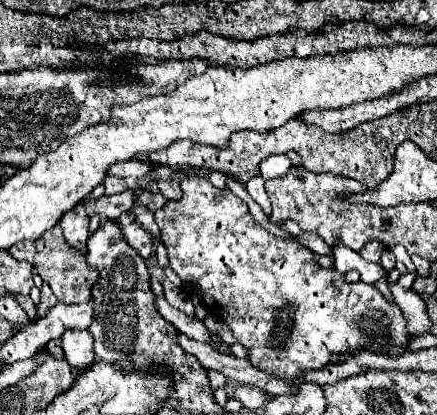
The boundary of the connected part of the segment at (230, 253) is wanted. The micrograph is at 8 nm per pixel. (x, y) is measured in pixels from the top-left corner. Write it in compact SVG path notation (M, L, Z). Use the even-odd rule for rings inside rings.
M185 179L181 181L181 191L183 197L179 201L167 203L155 211L161 241L169 255L169 267L183 283L189 283L199 291L202 301L215 315L225 319L237 343L249 349L251 363L257 369L279 377L285 383L295 383L303 373L323 369L333 353L355 351L361 347L385 351L397 345L403 347L411 341L399 307L383 299L375 285L363 281L347 283L339 271L319 267L313 261L311 251L297 239L273 237L255 223L247 205L231 191L213 187L209 179Z

